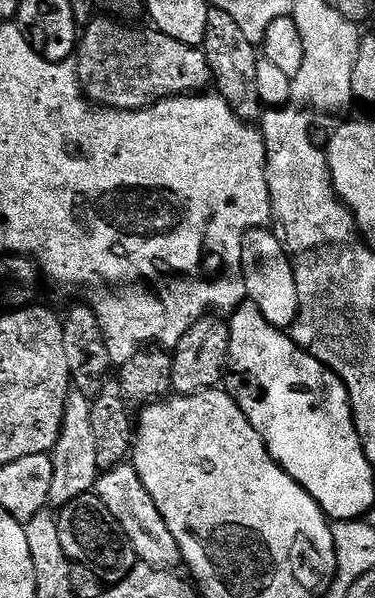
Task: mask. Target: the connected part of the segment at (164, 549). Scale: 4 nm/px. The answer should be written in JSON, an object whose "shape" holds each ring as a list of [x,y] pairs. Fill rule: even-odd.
{"shape":[[[124,464],[112,470],[102,471],[93,492],[103,501],[105,508],[113,512],[117,524],[125,528],[125,536],[129,536],[135,549],[135,557],[142,565],[151,566],[155,570],[174,571],[175,565],[183,562],[183,553],[177,540],[173,540],[173,532],[169,532],[169,524],[165,524],[161,512],[157,512],[153,496],[145,492],[145,484],[141,484],[141,476],[134,465]]]}

